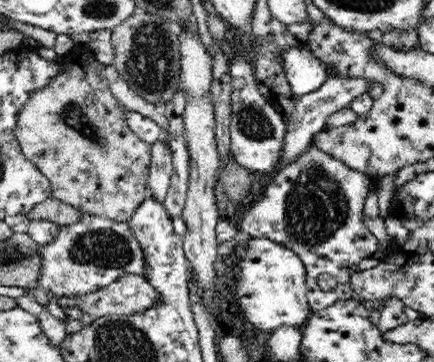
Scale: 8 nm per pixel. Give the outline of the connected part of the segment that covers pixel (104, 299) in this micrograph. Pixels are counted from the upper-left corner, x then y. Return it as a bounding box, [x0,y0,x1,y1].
[58,275,159,318]

